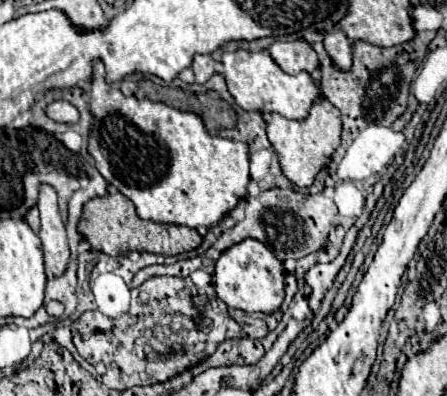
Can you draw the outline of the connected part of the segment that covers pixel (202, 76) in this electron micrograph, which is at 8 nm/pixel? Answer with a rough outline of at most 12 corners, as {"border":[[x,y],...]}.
{"border":[[195,55],[193,71],[197,83],[205,83],[215,73],[211,55]]}

